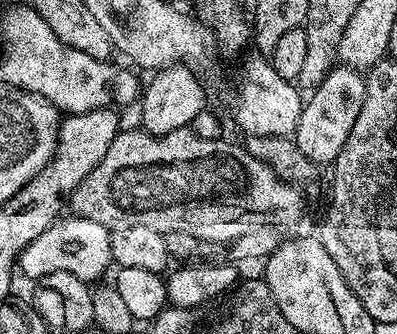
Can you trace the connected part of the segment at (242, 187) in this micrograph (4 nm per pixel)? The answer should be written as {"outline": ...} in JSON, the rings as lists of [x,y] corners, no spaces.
{"outline":[[[123,128],[109,144],[109,152],[101,156],[101,162],[71,194],[69,210],[76,218],[88,218],[108,228],[144,226],[163,235],[189,232],[189,236],[201,236],[201,240],[230,244],[253,224],[297,221],[303,214],[303,198],[299,194],[300,187],[279,178],[269,164],[249,156],[246,148],[234,146],[229,140],[205,140],[190,128],[161,135],[149,134],[142,128]]]}

